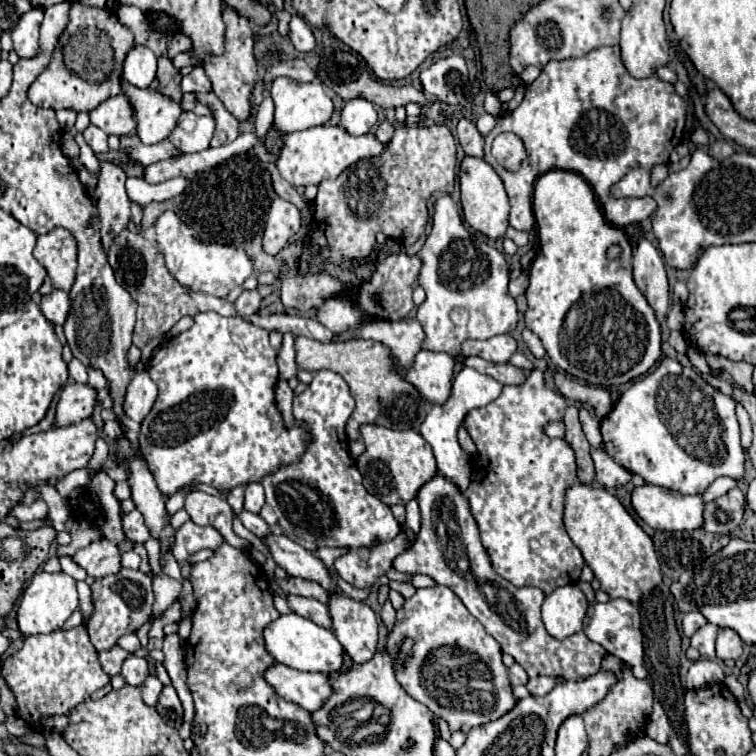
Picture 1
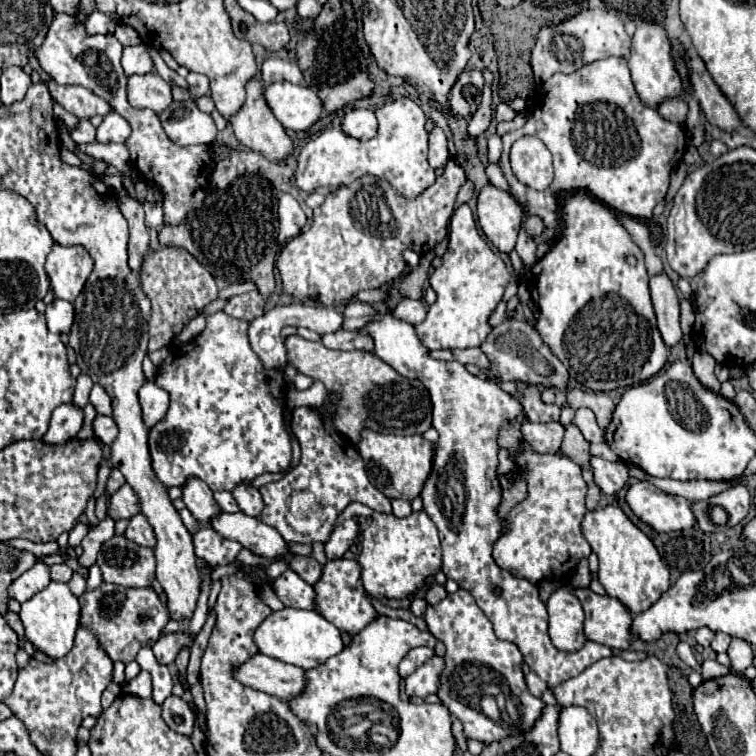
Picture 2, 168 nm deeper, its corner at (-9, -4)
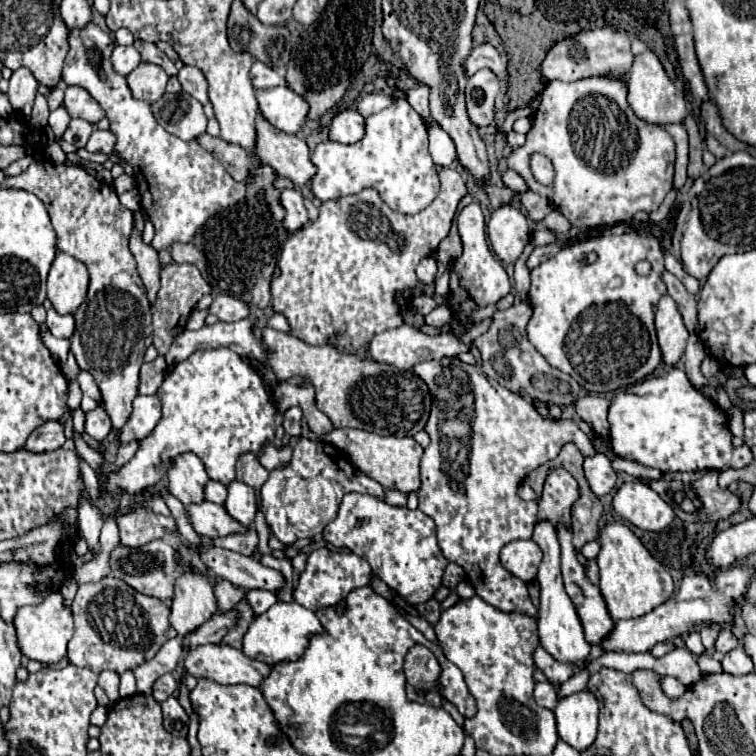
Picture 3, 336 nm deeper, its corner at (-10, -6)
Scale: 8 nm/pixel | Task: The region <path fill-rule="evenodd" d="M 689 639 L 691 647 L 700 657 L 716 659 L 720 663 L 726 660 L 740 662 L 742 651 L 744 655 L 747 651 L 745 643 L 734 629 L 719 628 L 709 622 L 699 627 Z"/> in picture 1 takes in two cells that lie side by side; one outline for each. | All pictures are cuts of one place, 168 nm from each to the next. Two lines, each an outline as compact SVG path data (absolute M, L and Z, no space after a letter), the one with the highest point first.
M706 622L703 627L694 632L694 635L690 637L690 645L700 655L700 657L708 659L716 659L715 654L715 641L717 638L717 625L712 625Z
M718 628L717 638L715 641L715 654L716 660L723 663L726 660L734 660L740 662L740 655L744 655L747 651L747 647L744 642L741 641L738 633L734 629Z

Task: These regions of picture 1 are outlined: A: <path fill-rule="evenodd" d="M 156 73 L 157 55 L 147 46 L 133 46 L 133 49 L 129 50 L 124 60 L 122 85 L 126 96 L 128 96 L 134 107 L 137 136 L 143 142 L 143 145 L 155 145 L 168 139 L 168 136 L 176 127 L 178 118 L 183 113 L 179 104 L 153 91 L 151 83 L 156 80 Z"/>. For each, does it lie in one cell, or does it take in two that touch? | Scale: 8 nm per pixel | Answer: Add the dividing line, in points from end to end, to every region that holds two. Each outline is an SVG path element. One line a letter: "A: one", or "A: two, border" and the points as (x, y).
A: two, border (123, 80), (138, 88), (150, 88)

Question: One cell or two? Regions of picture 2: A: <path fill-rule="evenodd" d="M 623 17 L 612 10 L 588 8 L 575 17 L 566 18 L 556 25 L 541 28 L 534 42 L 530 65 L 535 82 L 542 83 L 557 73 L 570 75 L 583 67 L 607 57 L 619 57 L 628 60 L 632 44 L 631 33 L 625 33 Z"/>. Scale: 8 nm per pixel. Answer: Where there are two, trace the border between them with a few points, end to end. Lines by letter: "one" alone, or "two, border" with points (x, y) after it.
A: one

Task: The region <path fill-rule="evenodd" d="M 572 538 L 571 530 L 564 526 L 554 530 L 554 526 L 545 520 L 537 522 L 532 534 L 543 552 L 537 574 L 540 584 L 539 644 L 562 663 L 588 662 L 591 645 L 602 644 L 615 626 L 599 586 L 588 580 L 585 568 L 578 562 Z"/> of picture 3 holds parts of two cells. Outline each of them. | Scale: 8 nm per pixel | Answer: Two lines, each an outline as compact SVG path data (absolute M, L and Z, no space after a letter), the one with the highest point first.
M541 520L534 526L532 539L539 545L543 552L537 574L537 582L540 584L539 616L537 628L539 631L539 644L556 661L562 663L588 662L591 645L586 641L581 619L578 617L576 606L570 600L564 590L561 576L561 548L557 537L557 530L551 523Z
M564 526L557 527L557 537L561 548L561 576L564 590L566 590L566 594L568 594L568 597L570 597L570 600L576 606L586 641L590 645L600 645L612 633L615 626L614 619L612 619L610 612L608 612L608 606L606 606L606 601L604 601L604 596L600 592L599 586L593 585L588 580L585 568L578 562L577 553L572 543L573 536L571 530Z

